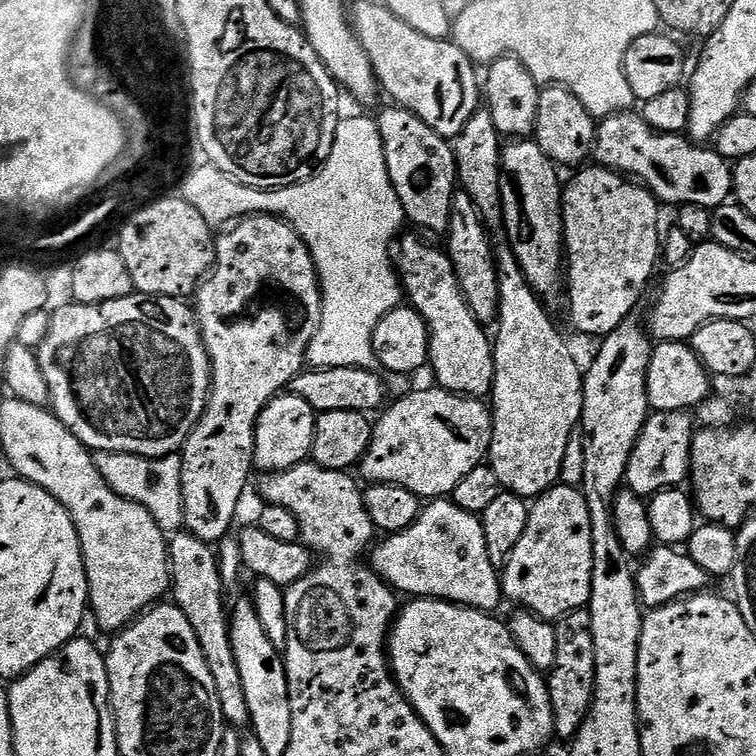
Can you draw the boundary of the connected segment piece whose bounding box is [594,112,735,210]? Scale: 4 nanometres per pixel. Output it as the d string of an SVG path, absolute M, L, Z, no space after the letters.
M627 112L605 117L599 123L594 158L601 167L638 181L665 205L692 204L713 210L731 199L735 177L727 160L715 149L706 148L682 134L655 132L641 115Z

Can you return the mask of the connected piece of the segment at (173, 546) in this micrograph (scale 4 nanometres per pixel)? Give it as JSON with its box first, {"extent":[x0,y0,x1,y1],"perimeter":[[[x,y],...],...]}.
{"extent":[168,530,251,729],"perimeter":[[[181,530],[168,540],[168,567],[172,569],[171,599],[175,607],[186,614],[186,622],[190,622],[198,638],[198,646],[202,646],[206,666],[210,666],[214,686],[218,689],[225,725],[229,729],[251,729],[250,706],[246,706],[246,690],[242,690],[242,674],[238,674],[238,662],[234,658],[230,612],[226,604],[224,608],[226,587],[220,577],[219,559],[213,545]]]}

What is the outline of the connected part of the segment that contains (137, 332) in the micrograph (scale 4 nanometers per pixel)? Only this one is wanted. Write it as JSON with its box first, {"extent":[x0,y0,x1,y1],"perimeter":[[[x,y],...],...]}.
{"extent":[36,294,212,460],"perimeter":[[[133,294],[101,304],[68,302],[65,308],[51,313],[50,330],[36,352],[36,362],[46,378],[51,411],[55,412],[58,419],[68,427],[70,434],[74,434],[74,438],[81,440],[93,453],[121,452],[131,456],[145,456],[147,460],[159,460],[179,453],[188,441],[188,436],[203,418],[212,391],[212,362],[208,359],[208,351],[204,348],[204,340],[200,337],[200,322],[196,319],[195,311],[184,304],[187,303],[175,296],[145,298],[143,295]]]}

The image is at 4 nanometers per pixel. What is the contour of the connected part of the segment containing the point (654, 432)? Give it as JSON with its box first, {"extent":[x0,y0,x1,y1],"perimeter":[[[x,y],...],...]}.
{"extent":[624,411,698,498],"perimeter":[[[691,411],[652,412],[649,415],[626,466],[624,484],[627,491],[635,496],[651,498],[667,488],[681,487],[689,479],[692,467],[692,438],[698,431],[697,425],[692,425],[692,416]]]}

